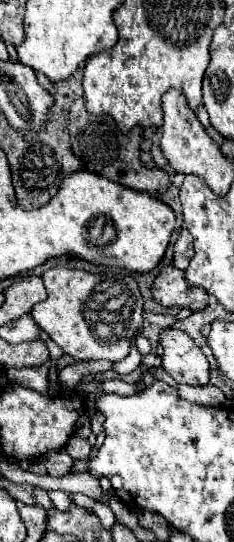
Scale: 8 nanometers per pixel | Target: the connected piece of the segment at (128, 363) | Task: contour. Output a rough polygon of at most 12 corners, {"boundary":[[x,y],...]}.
{"boundary":[[131,338],[131,352],[115,362],[113,368],[119,374],[127,374],[139,368],[141,352]]}

